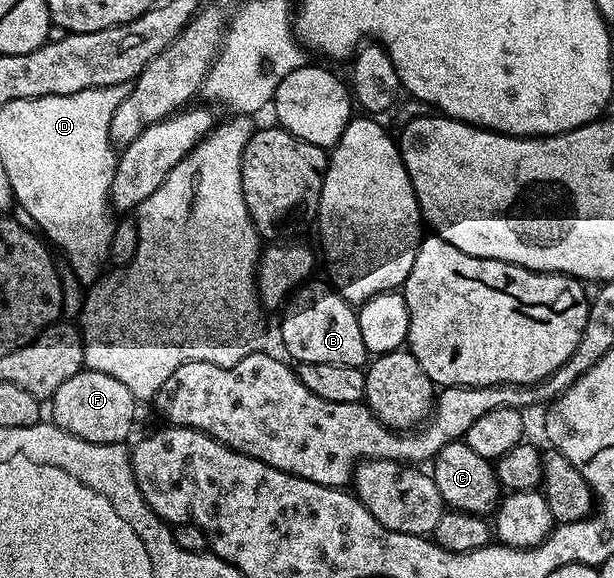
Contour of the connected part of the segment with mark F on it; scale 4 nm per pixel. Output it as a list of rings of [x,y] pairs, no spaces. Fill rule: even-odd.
[[[82,369],[75,373],[75,377],[63,381],[59,389],[55,389],[51,406],[51,422],[59,429],[92,443],[125,443],[133,431],[139,401],[131,393],[131,389],[123,385],[123,381],[107,377],[107,373]]]

